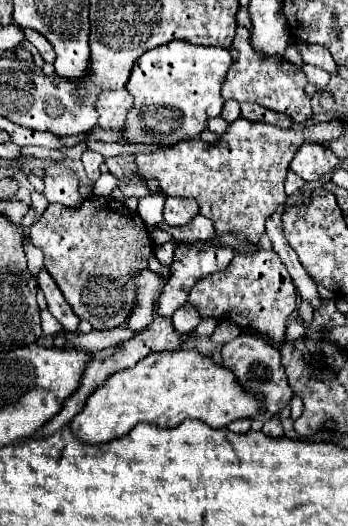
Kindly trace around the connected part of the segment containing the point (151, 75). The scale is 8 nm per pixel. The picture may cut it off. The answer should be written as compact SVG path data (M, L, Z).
M169 42L157 50L149 50L133 66L127 82L135 106L125 124L123 142L145 142L171 146L183 138L193 138L205 130L209 118L221 114L223 98L221 84L229 66L233 64L231 52L225 48L193 46L191 42Z

